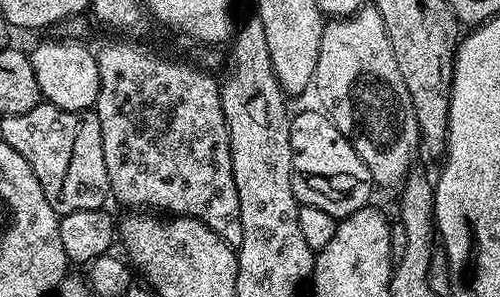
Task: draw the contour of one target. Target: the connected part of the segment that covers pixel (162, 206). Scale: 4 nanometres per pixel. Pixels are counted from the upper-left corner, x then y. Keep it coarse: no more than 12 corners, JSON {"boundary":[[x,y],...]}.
{"boundary":[[110,42],[113,197],[243,232],[219,79]]}

